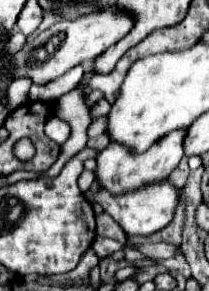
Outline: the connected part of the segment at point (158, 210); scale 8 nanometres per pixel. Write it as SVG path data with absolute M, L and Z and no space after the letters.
M160 179L160 181L152 181L150 185L140 187L136 191L120 193L120 195L110 195L106 189L104 191L98 189L90 201L100 205L122 227L126 237L132 237L132 235L144 237L144 235L152 235L152 233L164 229L174 219L178 199L180 199L180 189L176 189L170 183L170 179Z

